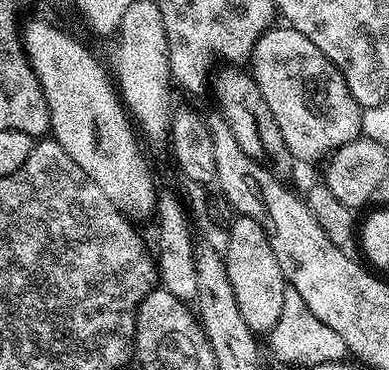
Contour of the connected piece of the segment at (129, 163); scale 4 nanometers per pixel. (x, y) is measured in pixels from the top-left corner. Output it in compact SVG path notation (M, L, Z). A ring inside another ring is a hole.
M31 19L24 22L21 27L23 51L31 62L33 73L45 93L45 101L49 105L49 117L51 118L50 134L85 169L85 173L113 201L118 208L124 208L128 202L137 215L152 214L155 211L157 198L157 186L151 177L151 171L147 165L147 159L139 148L140 136L133 126L132 116L125 106L112 76L99 64L99 59L79 39L74 39L67 31L54 27L47 19Z

